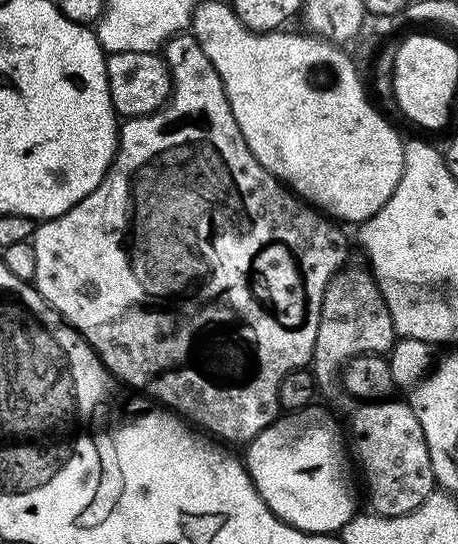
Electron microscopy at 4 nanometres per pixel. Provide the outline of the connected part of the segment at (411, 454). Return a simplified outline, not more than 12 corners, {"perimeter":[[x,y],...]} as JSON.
{"perimeter":[[357,402],[347,436],[378,516],[435,491],[415,410]]}

